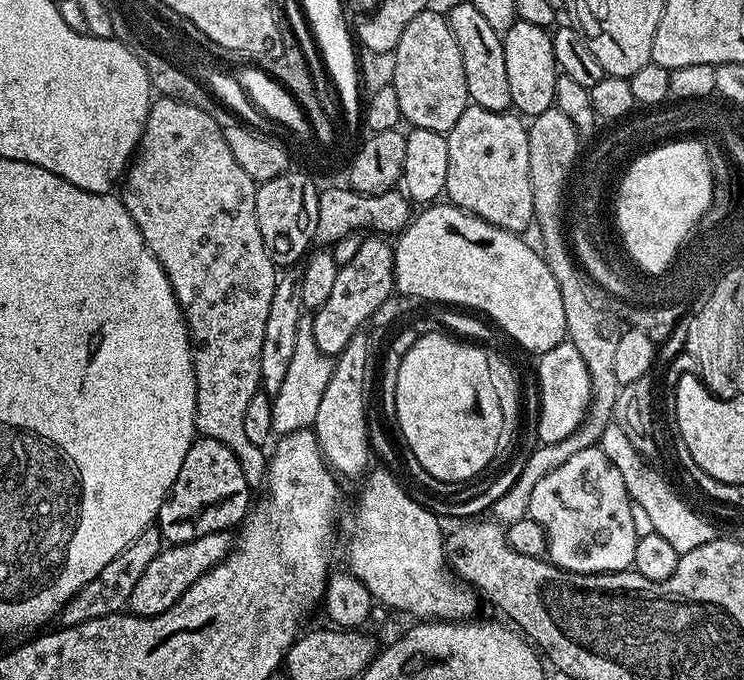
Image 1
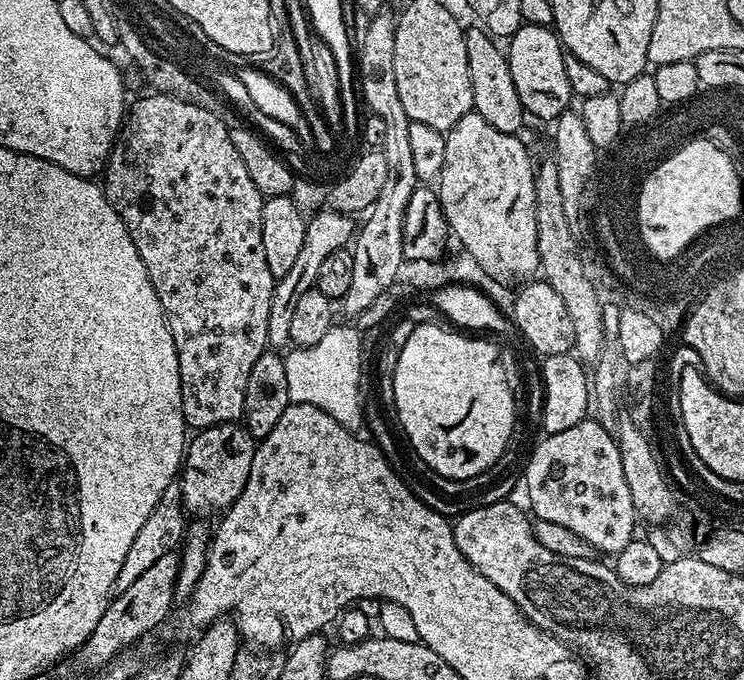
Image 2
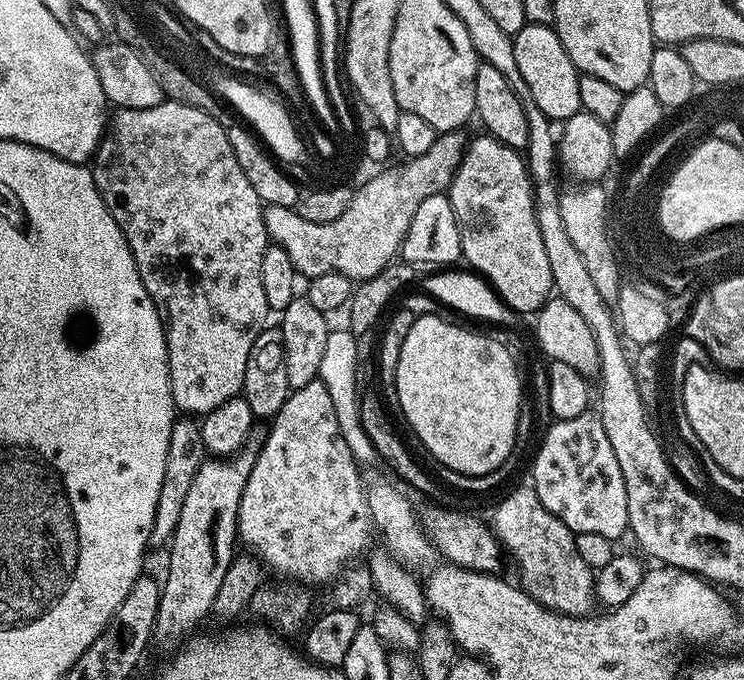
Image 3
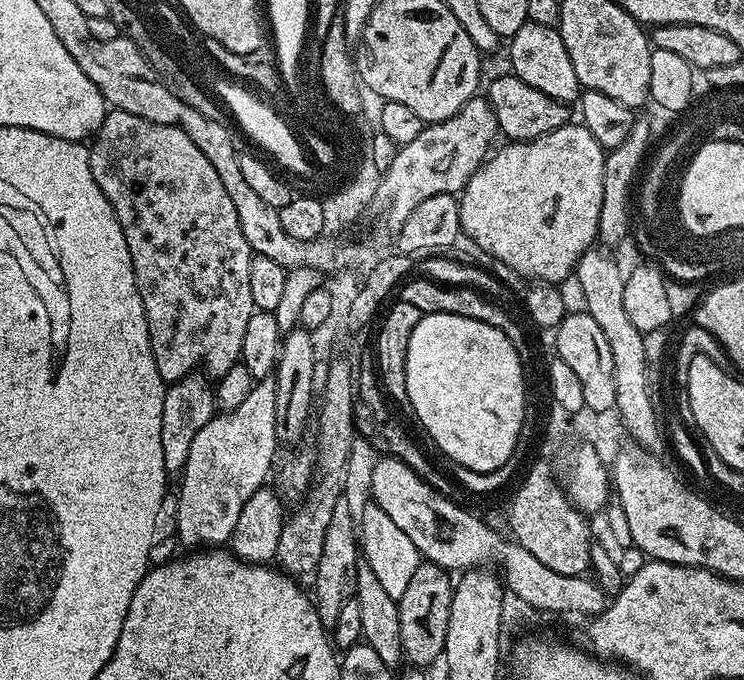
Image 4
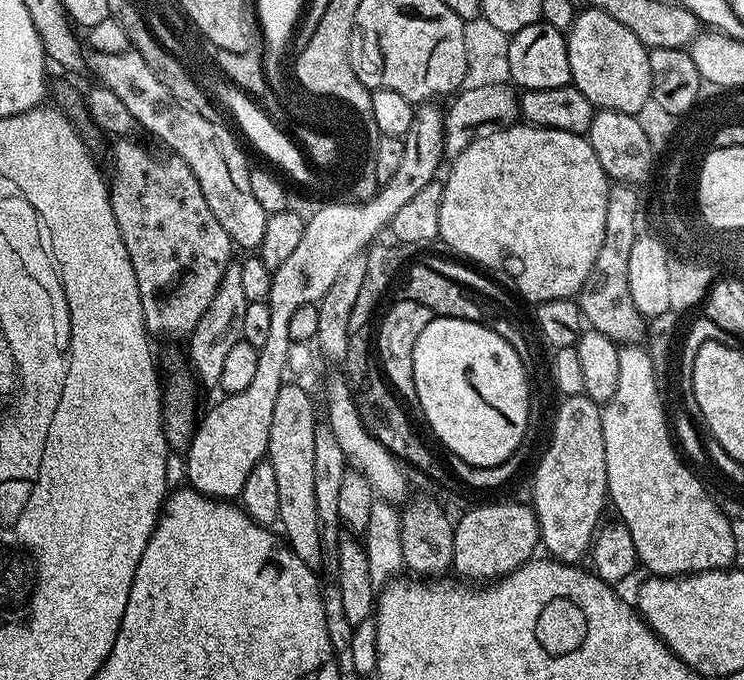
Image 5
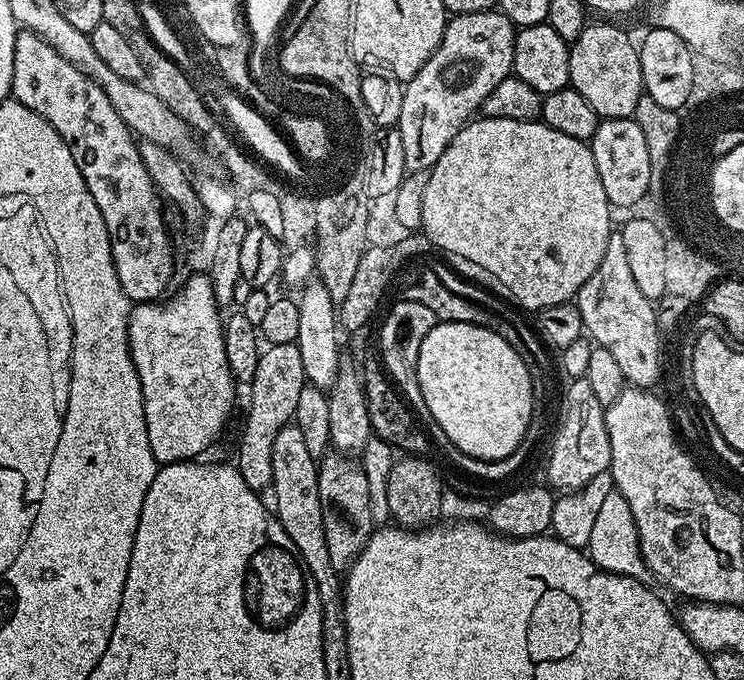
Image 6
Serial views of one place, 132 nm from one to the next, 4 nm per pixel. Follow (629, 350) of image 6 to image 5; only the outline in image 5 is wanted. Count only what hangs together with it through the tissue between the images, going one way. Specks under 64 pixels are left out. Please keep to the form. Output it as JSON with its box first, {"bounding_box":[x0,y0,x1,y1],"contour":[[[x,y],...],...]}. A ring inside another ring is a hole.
{"bounding_box":[578,183,646,345],"contour":[[[613,183],[606,198],[606,234],[602,238],[602,250],[594,258],[594,266],[578,293],[578,303],[584,312],[587,327],[593,332],[606,334],[617,345],[640,344],[646,336],[646,317],[634,306],[630,298],[630,282],[626,279],[626,265],[630,262],[630,250],[638,235],[636,219],[640,216],[640,196],[631,184]]]}

